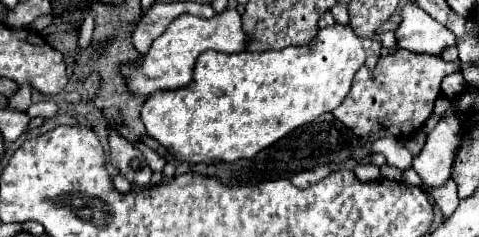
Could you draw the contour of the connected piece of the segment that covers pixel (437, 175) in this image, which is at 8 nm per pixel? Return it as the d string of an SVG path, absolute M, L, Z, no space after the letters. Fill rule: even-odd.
M449 113L427 135L423 151L413 159L413 169L429 187L441 187L450 178L455 153L461 145L463 125Z

